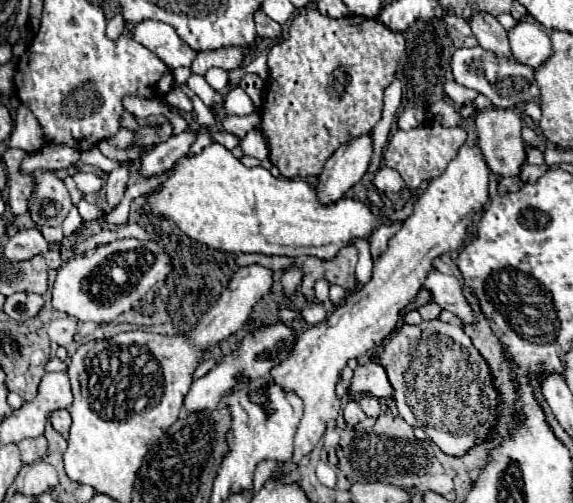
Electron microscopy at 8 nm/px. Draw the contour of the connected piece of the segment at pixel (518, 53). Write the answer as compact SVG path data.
M519 22L507 36L513 56L525 66L537 68L553 54L549 34L535 22Z

